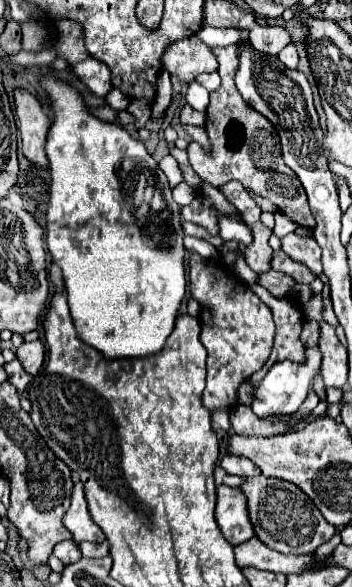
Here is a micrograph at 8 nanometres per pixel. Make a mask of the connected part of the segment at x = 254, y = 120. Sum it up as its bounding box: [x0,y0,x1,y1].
[188,46,314,228]

